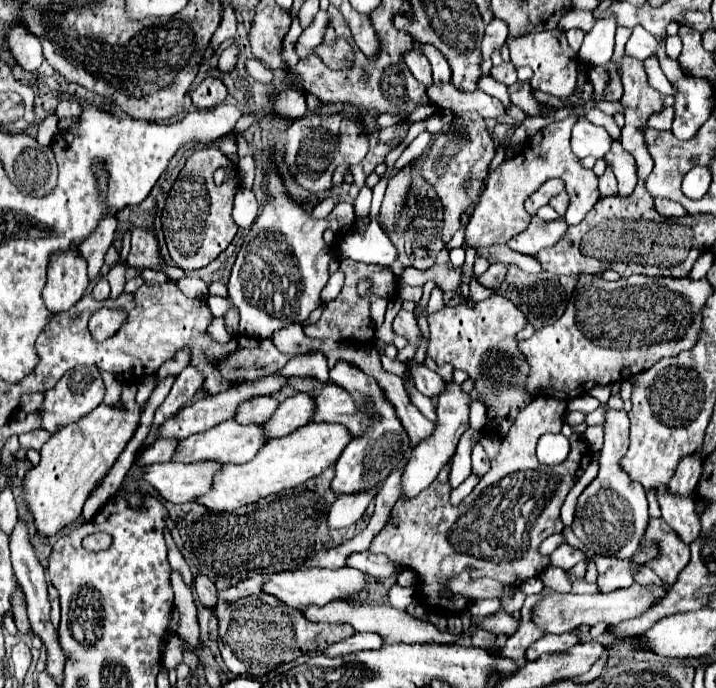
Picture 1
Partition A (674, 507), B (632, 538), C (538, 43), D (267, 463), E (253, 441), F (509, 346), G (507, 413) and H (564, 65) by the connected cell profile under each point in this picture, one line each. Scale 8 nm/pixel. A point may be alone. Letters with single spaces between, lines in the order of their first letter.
A
B
C H
D
E
F G

